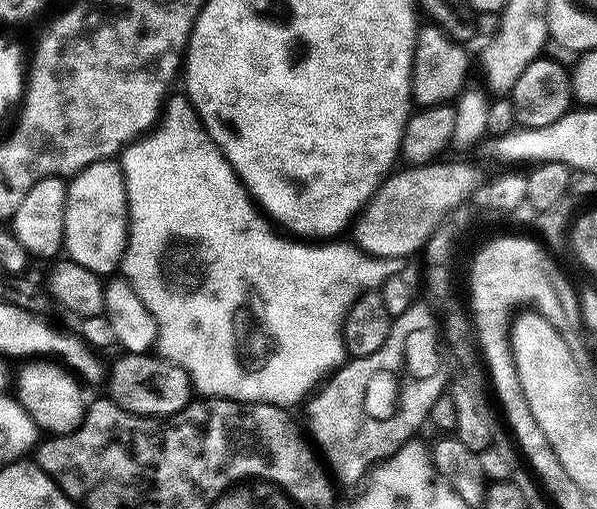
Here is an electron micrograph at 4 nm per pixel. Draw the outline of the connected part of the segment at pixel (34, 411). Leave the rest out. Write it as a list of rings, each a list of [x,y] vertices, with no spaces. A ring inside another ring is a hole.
[[[32,360],[23,366],[16,374],[17,401],[41,431],[46,430],[44,432],[49,435],[69,434],[84,419],[92,399],[91,393],[73,375],[55,363]]]

